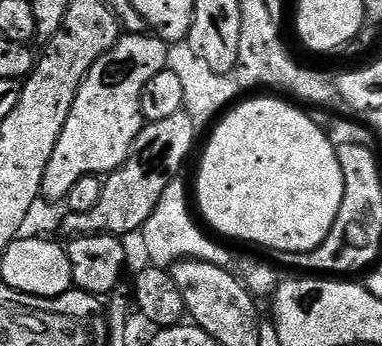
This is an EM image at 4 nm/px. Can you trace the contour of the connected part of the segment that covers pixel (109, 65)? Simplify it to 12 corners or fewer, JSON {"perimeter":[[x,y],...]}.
{"perimeter":[[124,34],[92,65],[40,185],[67,199],[146,125],[142,88],[169,43]]}

